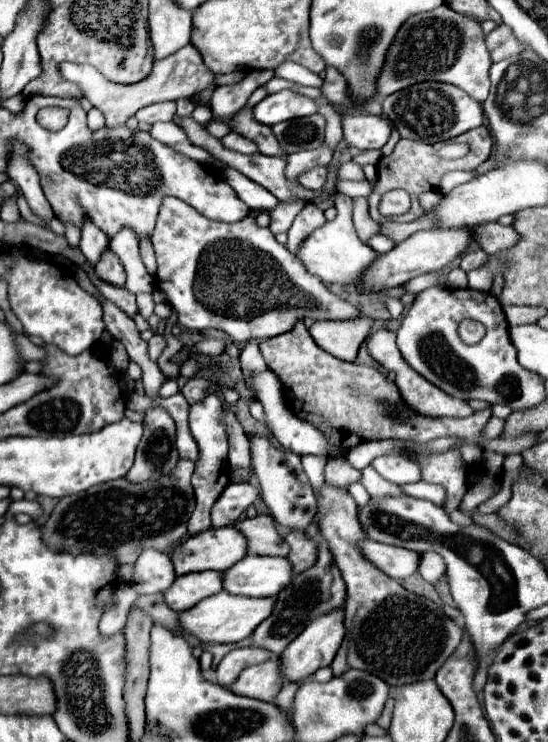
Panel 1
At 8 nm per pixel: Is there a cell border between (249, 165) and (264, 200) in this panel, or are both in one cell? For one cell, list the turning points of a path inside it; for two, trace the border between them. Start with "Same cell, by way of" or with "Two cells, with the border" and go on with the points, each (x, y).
Two cells, with the border (223, 167), (239, 171), (239, 173), (248, 177), (251, 181), (258, 183), (261, 187), (265, 187), (267, 191), (273, 193), (280, 201)

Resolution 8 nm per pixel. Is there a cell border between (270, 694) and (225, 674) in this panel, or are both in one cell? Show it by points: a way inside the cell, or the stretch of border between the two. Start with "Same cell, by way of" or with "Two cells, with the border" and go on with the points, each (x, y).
Two cells, with the border (230, 688), (237, 681), (242, 670), (267, 661), (267, 659), (272, 657), (272, 654)

